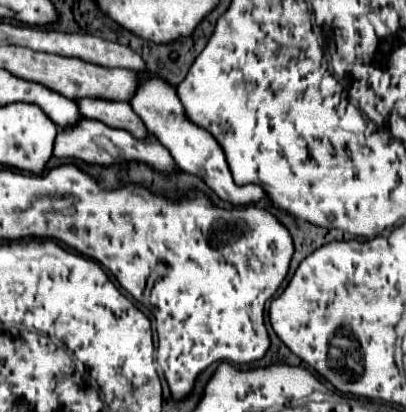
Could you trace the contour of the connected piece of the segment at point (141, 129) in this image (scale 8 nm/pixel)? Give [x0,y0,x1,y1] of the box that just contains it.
[77,99,147,137]

